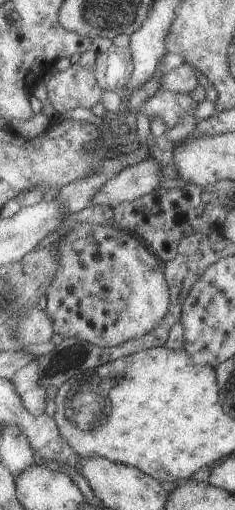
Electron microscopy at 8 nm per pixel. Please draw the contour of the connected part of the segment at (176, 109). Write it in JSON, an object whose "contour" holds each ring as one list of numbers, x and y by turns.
{"contour":[[160,90,147,102,144,103,136,112,142,112,149,117,159,117,164,121,166,128,172,128,179,123,181,115,192,113,191,107,197,103,188,94,176,94,172,91]]}

